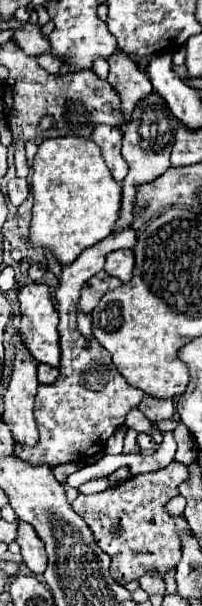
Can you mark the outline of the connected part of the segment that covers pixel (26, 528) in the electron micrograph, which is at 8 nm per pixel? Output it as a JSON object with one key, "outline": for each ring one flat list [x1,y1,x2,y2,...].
{"outline":[[18,521,18,539,16,543,22,549,22,557,26,567,34,573,40,575,46,569,46,551,44,551,44,543,40,541,40,537,34,533,32,525,28,525,26,521]]}

